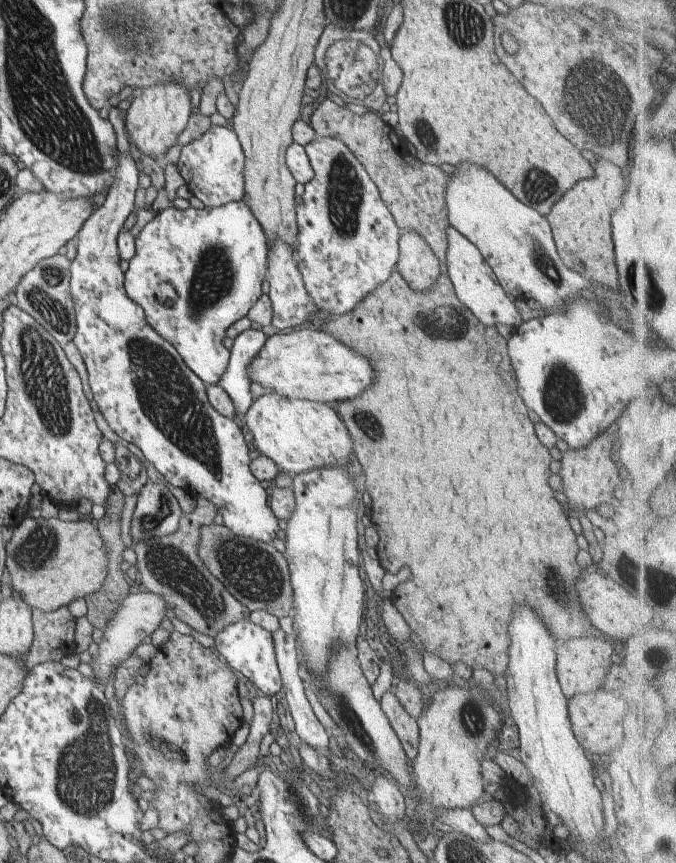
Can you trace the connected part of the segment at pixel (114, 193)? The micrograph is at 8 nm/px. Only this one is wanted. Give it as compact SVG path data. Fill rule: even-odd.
M120 155L116 178L104 204L84 221L76 236L77 253L70 271L77 328L72 341L85 362L93 398L110 428L125 444L136 444L168 482L192 496L202 496L214 503L224 519L224 526L236 536L272 545L279 530L278 518L269 505L266 489L250 470L251 460L242 430L233 419L215 410L207 397L205 382L188 368L174 345L146 322L142 307L126 294L117 238L134 210L138 187L139 175L134 160Z

